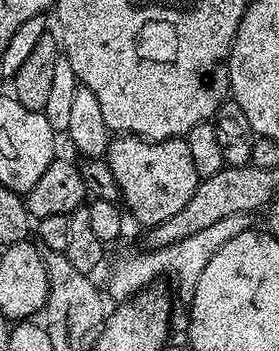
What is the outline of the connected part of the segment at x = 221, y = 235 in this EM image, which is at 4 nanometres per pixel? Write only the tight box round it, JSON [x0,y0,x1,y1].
[108,213,251,302]

